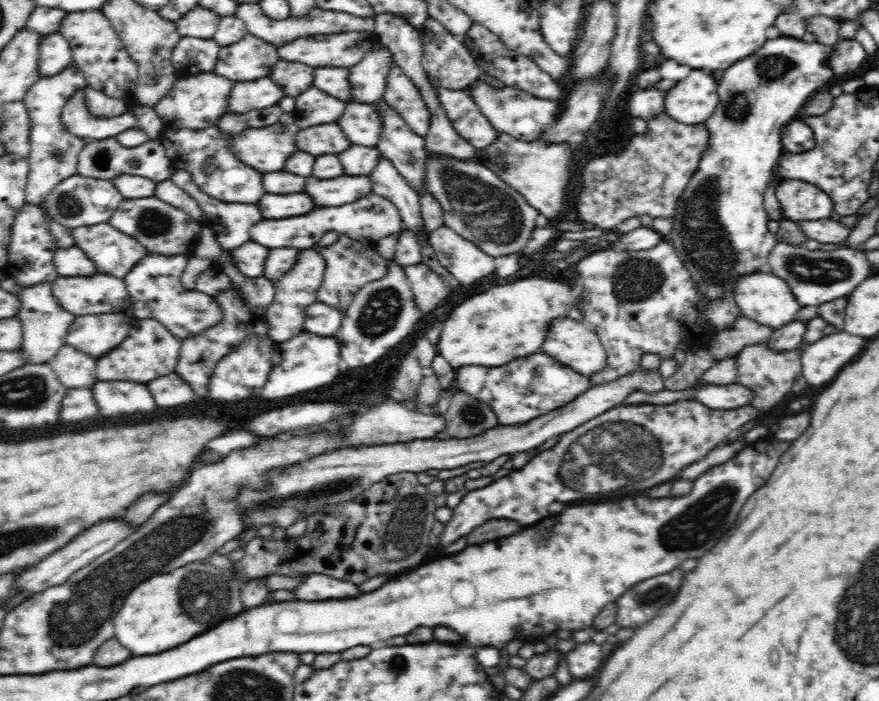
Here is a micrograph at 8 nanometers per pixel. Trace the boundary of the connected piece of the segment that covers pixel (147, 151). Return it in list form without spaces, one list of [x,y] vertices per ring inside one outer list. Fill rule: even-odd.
[[[116,137],[104,138],[104,140],[90,140],[83,146],[78,158],[78,175],[84,178],[96,178],[98,180],[114,180],[122,174],[142,176],[150,179],[154,183],[171,179],[175,169],[168,166],[169,159],[166,160],[166,147],[160,140],[150,139],[136,148],[128,148],[118,142]]]

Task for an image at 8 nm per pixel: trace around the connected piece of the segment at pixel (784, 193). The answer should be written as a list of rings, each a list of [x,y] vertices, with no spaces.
[[[782,179],[776,188],[776,197],[784,216],[796,222],[822,220],[832,214],[832,199],[810,183]]]

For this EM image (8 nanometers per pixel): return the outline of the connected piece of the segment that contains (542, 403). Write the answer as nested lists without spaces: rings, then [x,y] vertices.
[[[532,354],[528,360],[514,360],[496,368],[464,366],[456,369],[454,391],[464,391],[490,406],[500,425],[525,423],[534,417],[572,402],[590,388],[590,379],[547,354]]]

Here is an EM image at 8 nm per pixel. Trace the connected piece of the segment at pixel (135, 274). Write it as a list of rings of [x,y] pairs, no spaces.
[[[150,254],[150,256],[144,256],[124,276],[130,297],[134,296],[135,301],[148,302],[152,318],[160,322],[181,341],[202,334],[204,330],[216,326],[222,320],[222,308],[213,296],[198,290],[186,290],[181,285],[180,278],[186,264],[188,264],[189,255],[160,256],[160,254]]]

